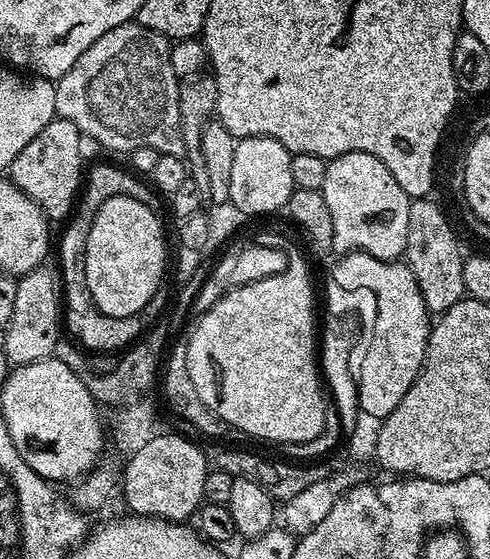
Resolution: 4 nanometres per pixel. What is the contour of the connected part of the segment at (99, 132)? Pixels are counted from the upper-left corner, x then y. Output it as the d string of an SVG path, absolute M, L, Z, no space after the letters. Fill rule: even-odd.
M136 24L113 26L109 34L101 34L68 72L55 84L55 114L58 119L73 122L88 141L96 140L103 148L130 154L138 148L152 148L161 154L183 156L182 134L179 130L180 77L171 65L172 41L165 39L157 30L149 30Z

